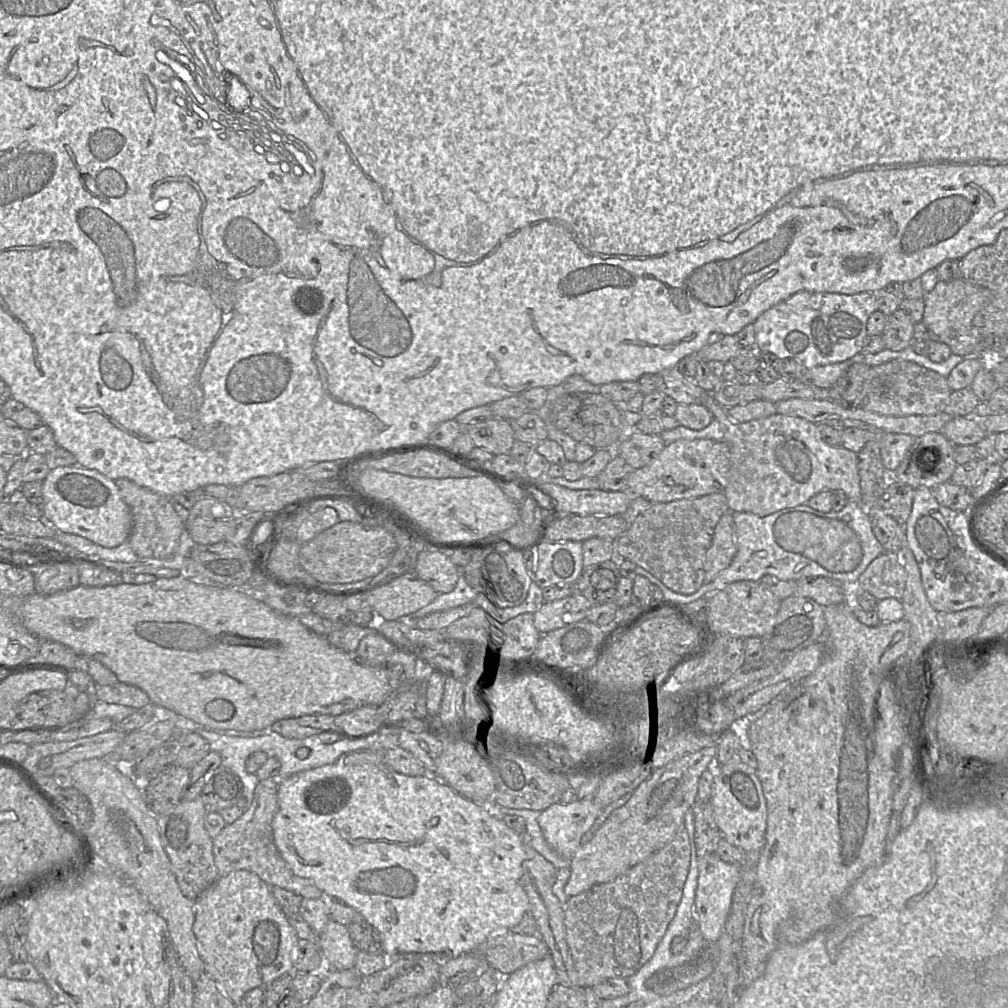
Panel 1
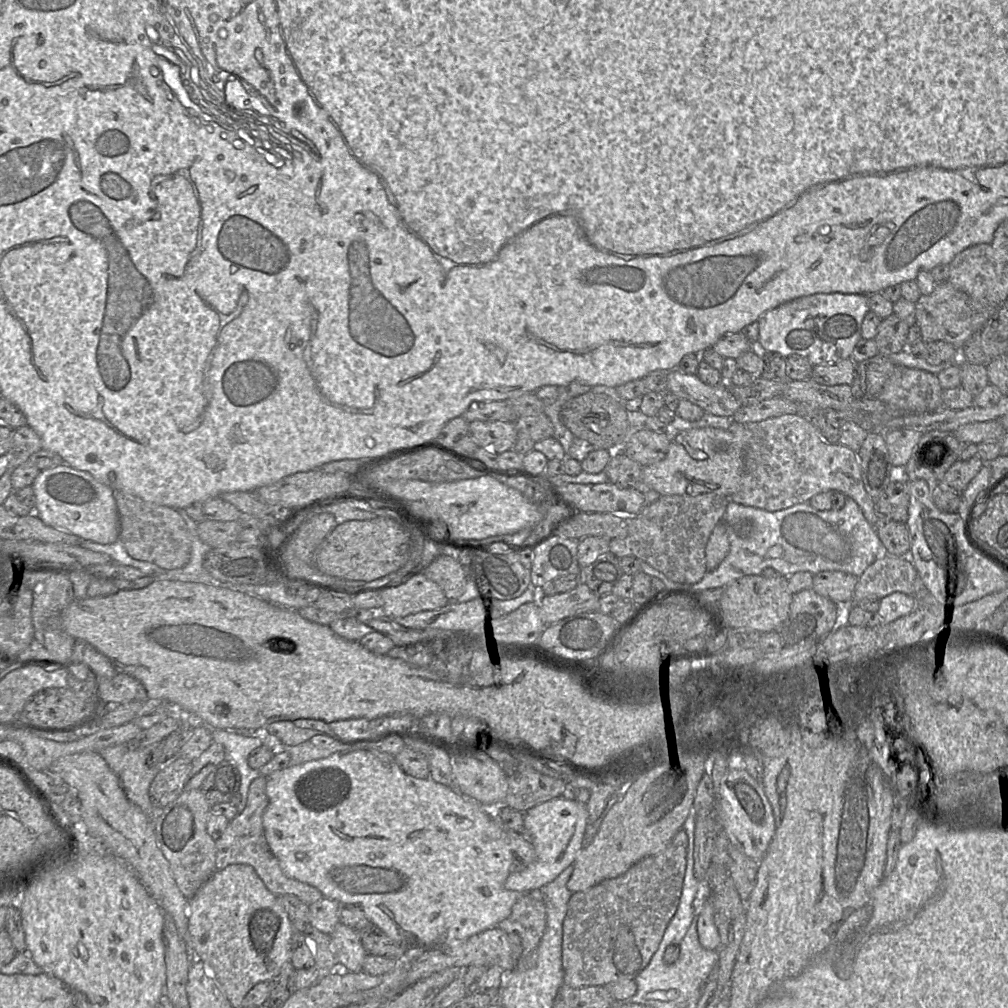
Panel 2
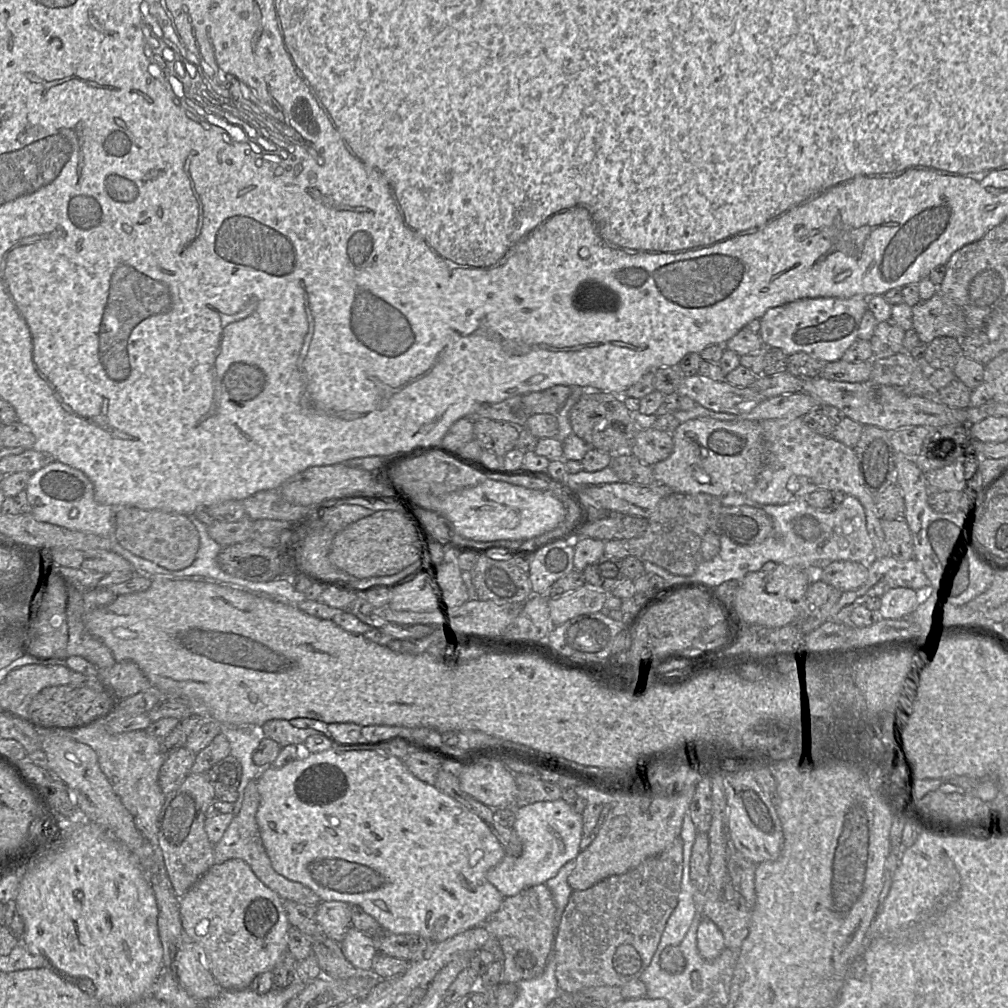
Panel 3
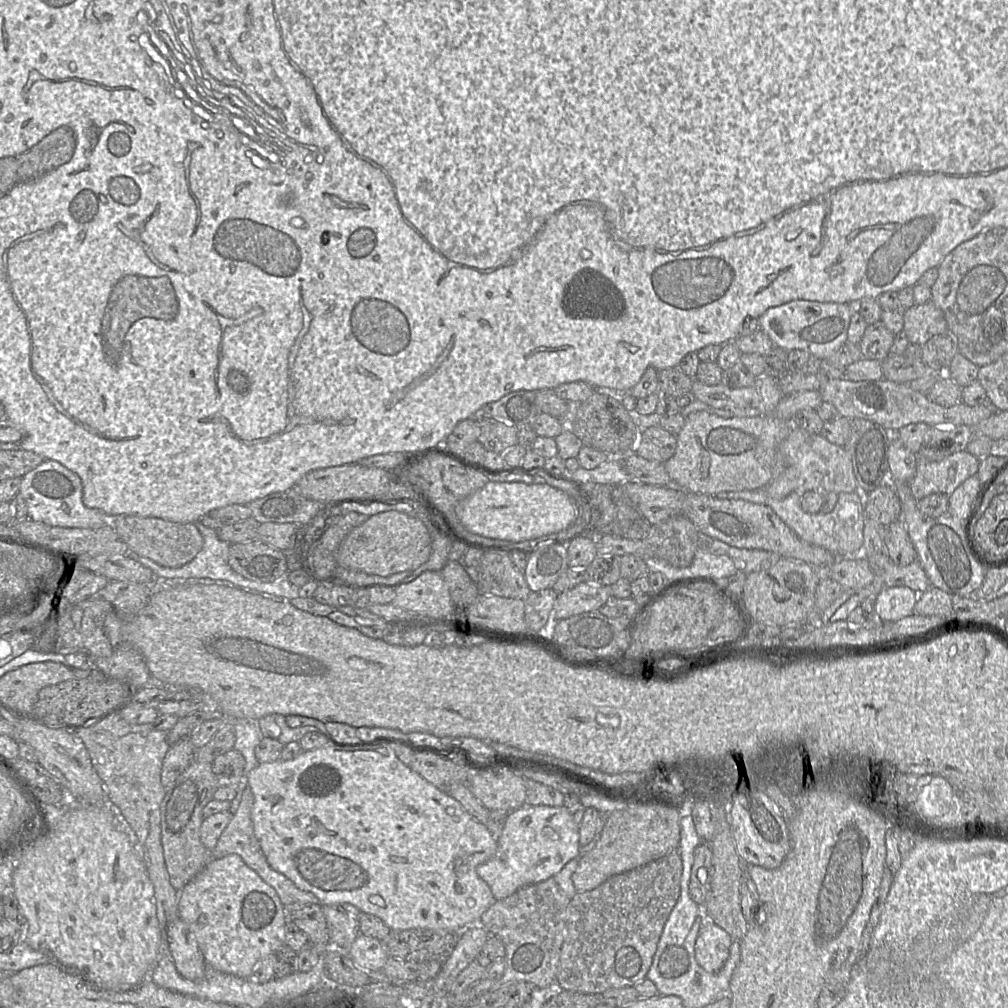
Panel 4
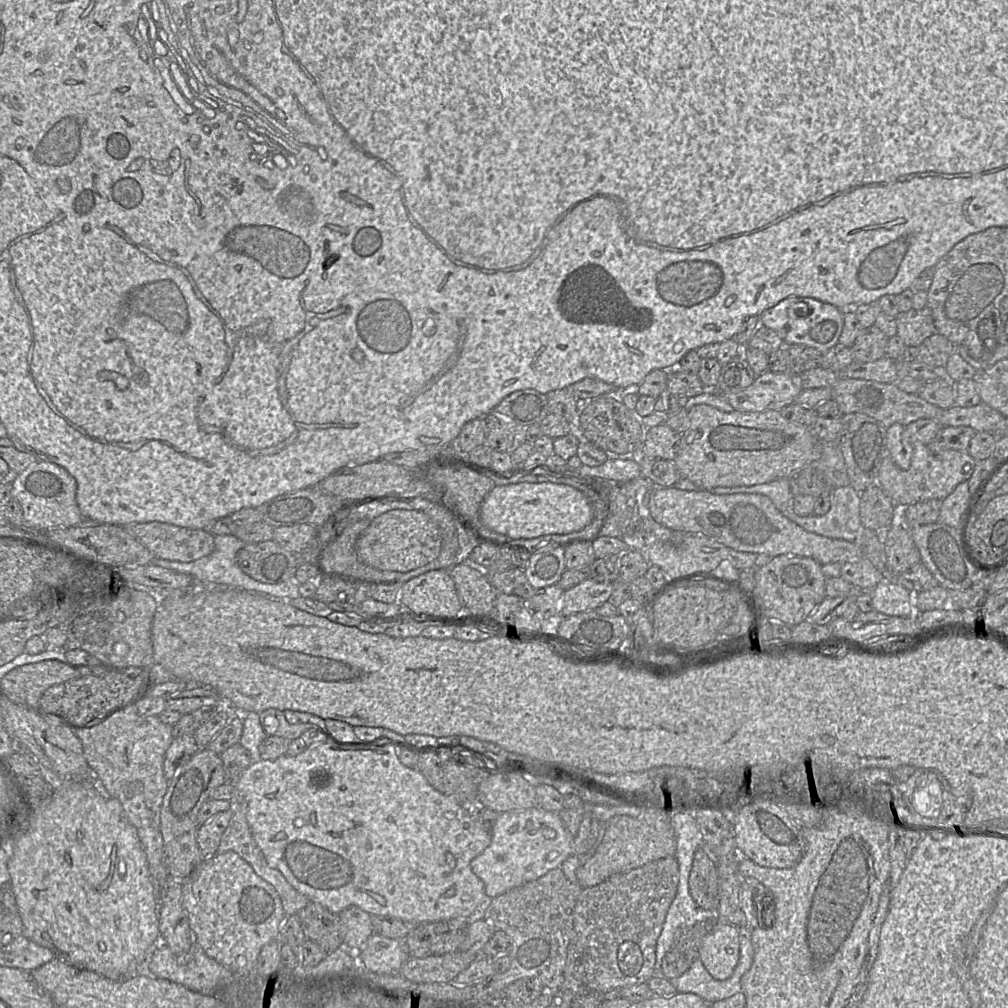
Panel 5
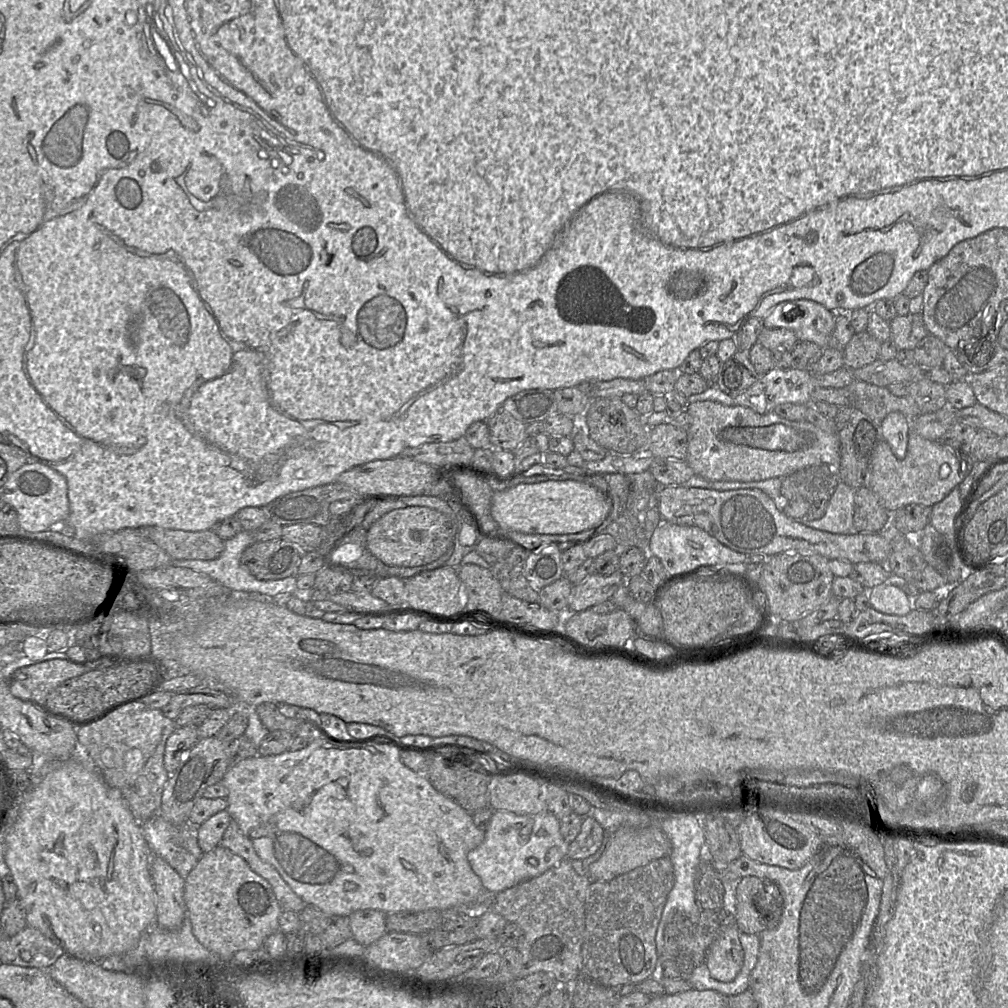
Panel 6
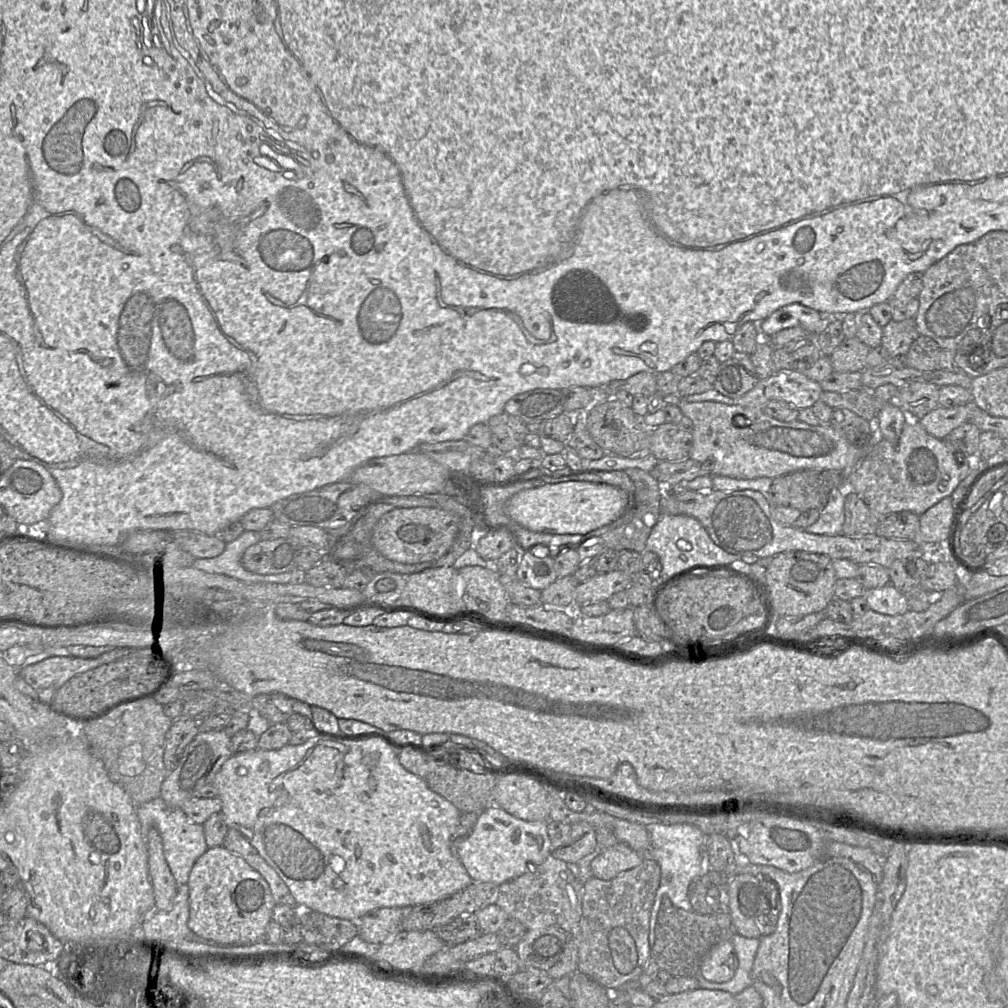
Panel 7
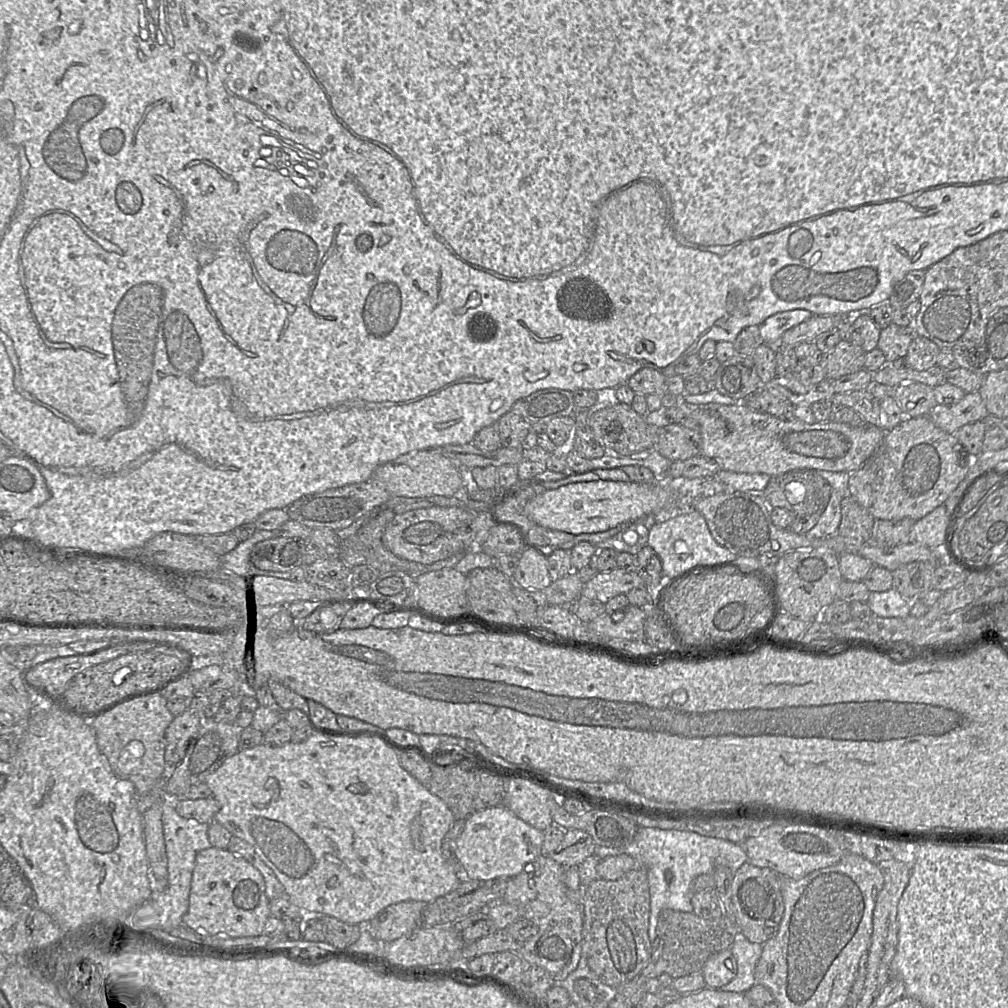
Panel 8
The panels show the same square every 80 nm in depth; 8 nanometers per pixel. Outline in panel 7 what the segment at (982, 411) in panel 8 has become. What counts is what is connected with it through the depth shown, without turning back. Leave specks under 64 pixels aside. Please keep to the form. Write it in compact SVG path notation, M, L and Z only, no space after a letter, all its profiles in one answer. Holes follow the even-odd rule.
M970 402L953 408L937 407L919 420L921 426L932 436L944 439L952 430L965 422L971 422Z

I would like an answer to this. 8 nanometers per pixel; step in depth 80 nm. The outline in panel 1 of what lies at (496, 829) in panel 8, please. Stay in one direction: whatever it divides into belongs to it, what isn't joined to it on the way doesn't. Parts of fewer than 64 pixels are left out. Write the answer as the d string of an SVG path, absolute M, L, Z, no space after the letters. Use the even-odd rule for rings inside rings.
M593 798L577 799L568 804L558 802L550 805L541 812L538 817L538 823L551 848L561 857L571 859L581 845L581 837L592 827L599 813L604 808L599 807L593 801Z

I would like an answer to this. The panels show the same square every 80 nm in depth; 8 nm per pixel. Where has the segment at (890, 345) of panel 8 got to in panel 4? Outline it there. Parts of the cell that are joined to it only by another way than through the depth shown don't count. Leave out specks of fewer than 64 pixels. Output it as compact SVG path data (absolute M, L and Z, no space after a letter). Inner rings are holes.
M931 299L903 309L903 319L902 332L911 344L923 346L933 336L948 333L944 313Z

